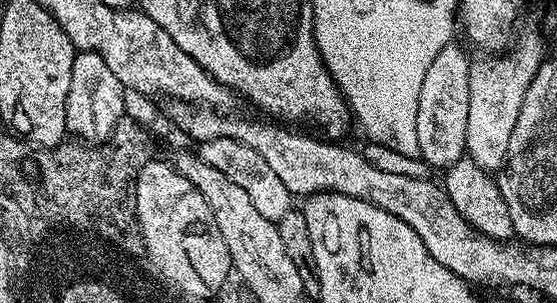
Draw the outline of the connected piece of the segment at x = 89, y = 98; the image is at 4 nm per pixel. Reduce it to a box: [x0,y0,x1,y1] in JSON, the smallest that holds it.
[66,50,125,144]

